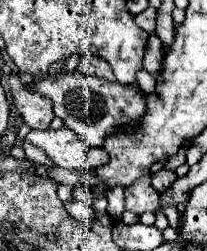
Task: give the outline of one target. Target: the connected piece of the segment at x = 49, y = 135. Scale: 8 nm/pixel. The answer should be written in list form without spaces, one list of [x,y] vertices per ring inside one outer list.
[[[70,128],[62,130],[30,130],[26,142],[42,148],[48,158],[66,170],[96,170],[108,162],[104,148],[92,148]]]

